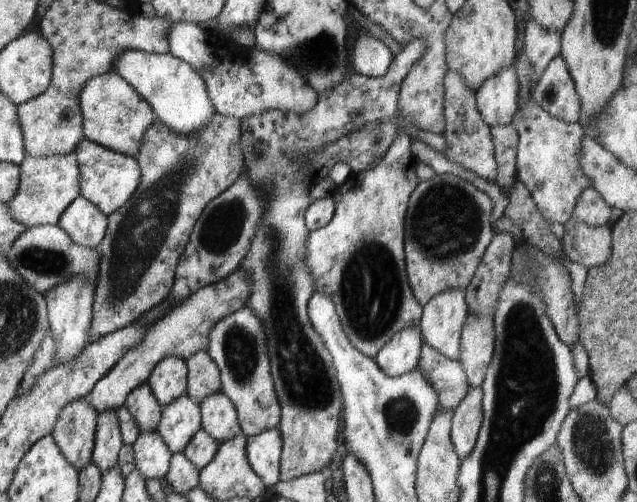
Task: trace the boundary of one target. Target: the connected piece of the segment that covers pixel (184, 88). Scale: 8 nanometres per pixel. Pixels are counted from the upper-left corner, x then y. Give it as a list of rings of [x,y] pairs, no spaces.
[[[124,50],[114,58],[114,70],[148,102],[156,119],[172,132],[186,136],[202,130],[210,124],[216,110],[210,102],[208,90],[200,74],[192,69],[190,64],[175,58],[170,54],[148,54],[140,50]]]

